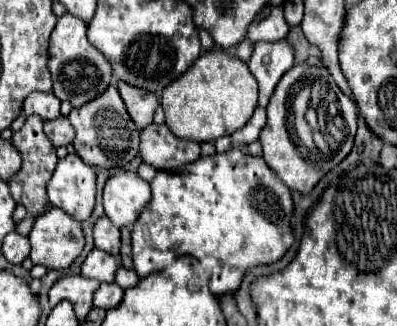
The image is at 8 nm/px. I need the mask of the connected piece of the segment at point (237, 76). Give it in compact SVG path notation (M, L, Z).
M220 47L204 51L196 63L162 93L162 109L168 129L172 129L176 137L186 137L198 143L232 135L250 121L256 105L258 83L248 71L248 65Z

